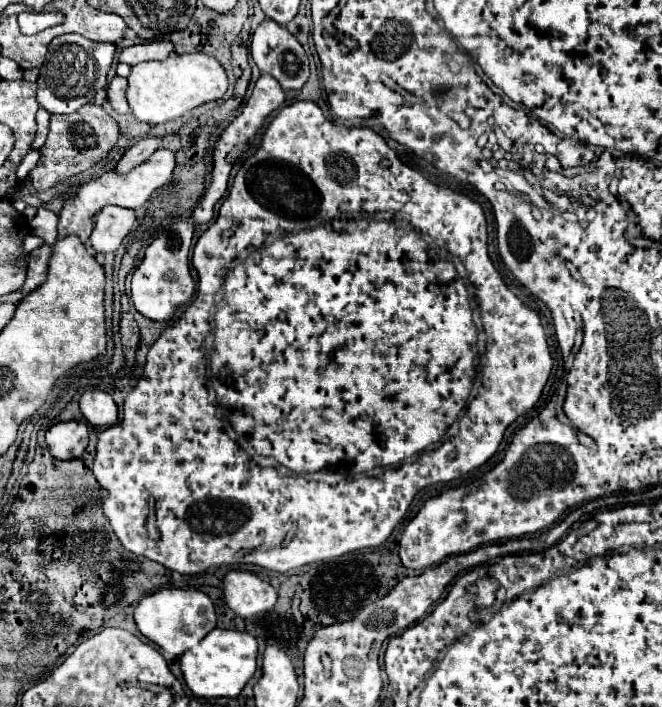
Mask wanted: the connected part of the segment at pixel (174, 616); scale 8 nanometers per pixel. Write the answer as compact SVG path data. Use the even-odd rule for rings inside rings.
M169 588L169 590L157 590L155 594L143 598L135 608L135 622L145 638L153 640L169 654L181 656L217 626L217 616L215 616L215 606L205 592Z

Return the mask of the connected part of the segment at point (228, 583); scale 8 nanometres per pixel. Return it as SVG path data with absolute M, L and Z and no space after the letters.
M231 570L223 580L223 592L227 606L241 618L267 612L279 600L277 590L269 582L247 570Z

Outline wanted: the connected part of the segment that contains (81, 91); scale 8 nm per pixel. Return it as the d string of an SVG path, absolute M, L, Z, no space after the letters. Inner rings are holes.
M63 34L49 44L47 58L39 70L37 102L49 114L71 114L89 104L97 90L107 86L107 72L115 56L115 44L93 42L79 34Z

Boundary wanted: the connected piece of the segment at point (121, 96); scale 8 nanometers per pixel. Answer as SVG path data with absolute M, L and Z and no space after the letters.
M115 76L111 80L111 84L107 86L107 96L109 96L109 102L113 106L115 112L119 114L129 114L129 106L127 106L127 100L125 100L125 92L127 92L127 80L121 78L121 76Z

